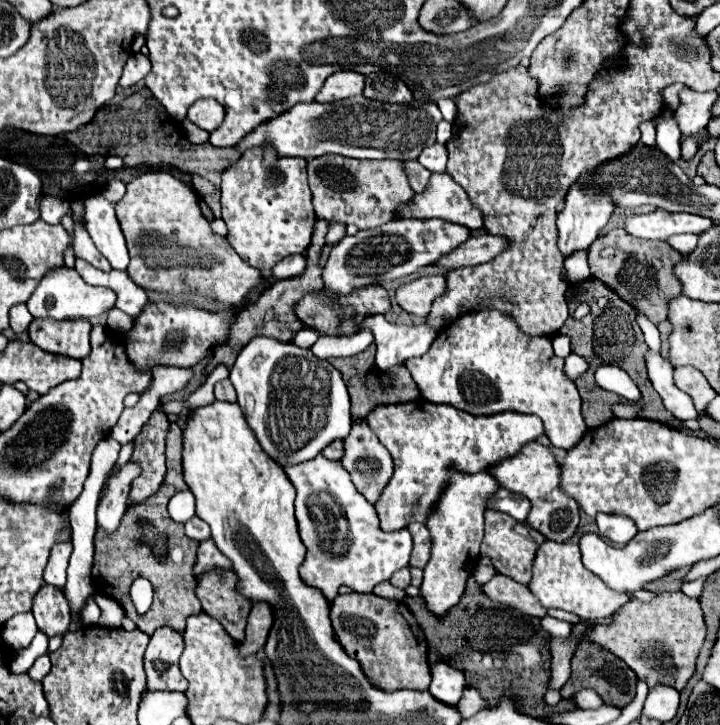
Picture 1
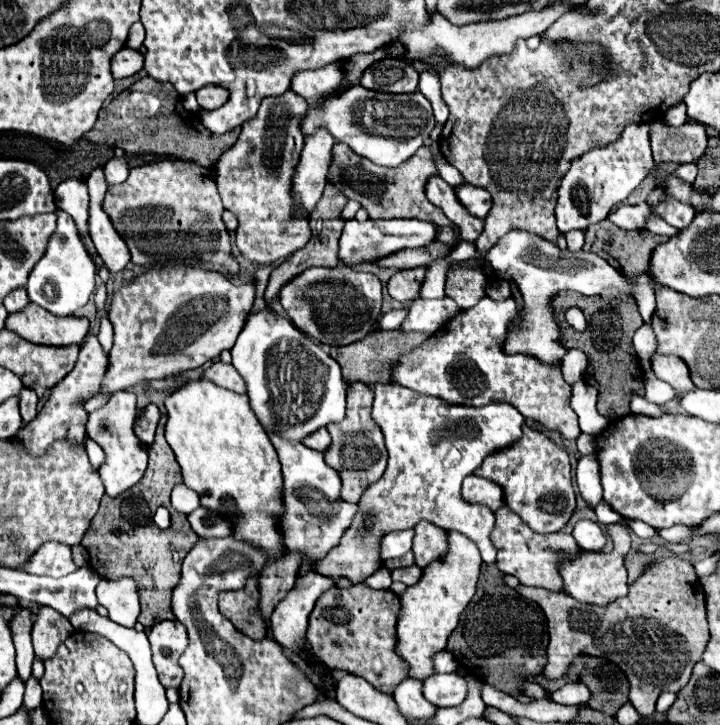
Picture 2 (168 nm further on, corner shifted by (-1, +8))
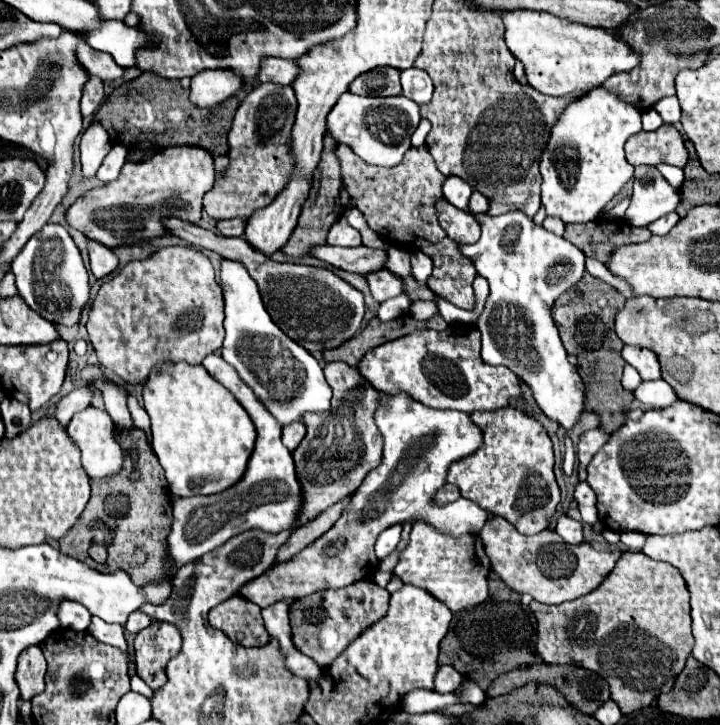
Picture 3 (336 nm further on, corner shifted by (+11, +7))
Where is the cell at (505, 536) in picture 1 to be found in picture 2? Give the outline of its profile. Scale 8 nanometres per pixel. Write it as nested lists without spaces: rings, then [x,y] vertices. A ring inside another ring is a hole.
[[[506,504],[494,516],[496,516],[496,526],[492,530],[490,540],[492,540],[494,548],[498,550],[498,556],[496,556],[498,570],[516,576],[520,580],[520,584],[524,584],[524,586],[540,586],[540,588],[548,588],[548,590],[562,590],[562,578],[560,578],[558,568],[556,568],[558,566],[556,552],[562,550],[566,554],[574,554],[578,550],[576,540],[570,534],[564,534],[564,532],[536,534]]]

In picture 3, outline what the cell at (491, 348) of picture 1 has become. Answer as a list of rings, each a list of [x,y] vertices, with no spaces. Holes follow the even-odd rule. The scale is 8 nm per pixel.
[[[450,325],[444,331],[416,331],[406,337],[388,341],[372,351],[368,351],[360,365],[358,371],[372,383],[374,389],[380,393],[396,395],[400,391],[408,391],[410,397],[416,401],[422,401],[428,407],[434,409],[456,409],[464,413],[472,411],[494,411],[502,409],[508,405],[510,397],[520,395],[520,379],[504,365],[488,365],[480,357],[480,331],[472,325]]]

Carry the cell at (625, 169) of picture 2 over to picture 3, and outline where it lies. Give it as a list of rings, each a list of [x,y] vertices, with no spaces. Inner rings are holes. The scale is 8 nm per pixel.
[[[596,87],[596,89],[592,89],[592,91],[588,91],[584,97],[580,97],[580,99],[576,99],[576,103],[570,103],[566,109],[564,109],[564,113],[556,119],[556,125],[554,125],[554,129],[552,129],[552,133],[550,133],[550,139],[548,139],[548,145],[544,147],[544,151],[542,151],[542,155],[540,155],[540,175],[542,175],[542,205],[546,207],[546,215],[554,215],[554,217],[560,217],[564,223],[588,223],[588,221],[592,221],[592,219],[596,219],[598,217],[598,213],[608,205],[608,201],[632,179],[632,175],[634,175],[634,167],[626,161],[626,157],[624,157],[624,143],[628,141],[628,137],[630,135],[634,135],[634,133],[638,133],[638,131],[642,131],[642,121],[640,121],[640,115],[642,115],[642,111],[640,109],[636,109],[634,105],[630,105],[630,103],[626,103],[626,101],[622,101],[622,99],[618,99],[612,91],[608,91],[608,89],[604,89],[604,87]]]

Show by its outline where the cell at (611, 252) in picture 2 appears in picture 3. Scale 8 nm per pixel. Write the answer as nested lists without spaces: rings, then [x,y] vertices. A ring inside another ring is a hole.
[[[594,219],[590,223],[566,225],[563,236],[572,245],[576,245],[586,257],[604,261],[604,259],[608,259],[608,255],[614,247],[646,241],[652,237],[652,233],[646,227],[636,229],[636,227],[628,225],[628,221],[624,221],[624,219],[618,219],[618,221]]]

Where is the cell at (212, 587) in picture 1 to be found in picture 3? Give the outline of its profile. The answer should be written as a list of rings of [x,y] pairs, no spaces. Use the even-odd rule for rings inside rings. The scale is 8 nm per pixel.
[[[232,595],[228,601],[210,609],[208,623],[214,629],[224,631],[236,645],[242,647],[262,647],[270,641],[260,607],[240,595]]]

